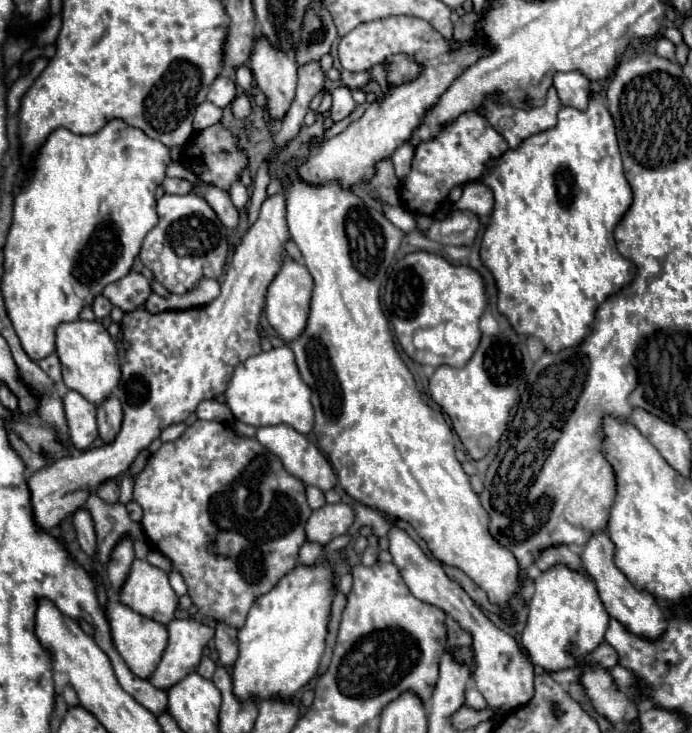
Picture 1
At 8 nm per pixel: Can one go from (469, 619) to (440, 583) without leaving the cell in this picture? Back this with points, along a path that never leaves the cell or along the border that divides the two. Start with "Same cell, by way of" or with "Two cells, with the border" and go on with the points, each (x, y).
Same cell, by way of (454, 601)

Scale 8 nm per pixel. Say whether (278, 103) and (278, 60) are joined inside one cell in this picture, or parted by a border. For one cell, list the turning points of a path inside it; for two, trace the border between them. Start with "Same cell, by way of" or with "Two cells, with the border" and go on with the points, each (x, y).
Same cell, by way of (276, 96)

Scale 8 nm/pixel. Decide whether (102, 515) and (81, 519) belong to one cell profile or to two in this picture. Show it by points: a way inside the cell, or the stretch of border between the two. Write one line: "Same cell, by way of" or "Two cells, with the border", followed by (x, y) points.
Two cells, with the border (84, 507), (89, 511), (89, 514), (92, 518), (92, 523), (95, 527), (96, 554), (94, 559)

